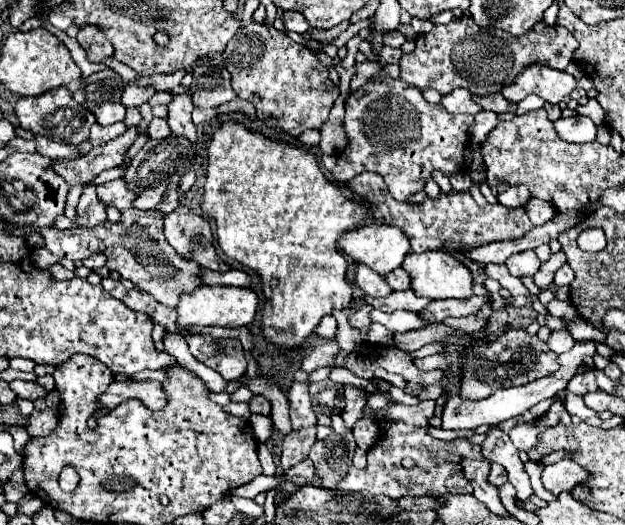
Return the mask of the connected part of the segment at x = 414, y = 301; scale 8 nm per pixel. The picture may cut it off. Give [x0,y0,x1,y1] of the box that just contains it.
[369,288,433,314]

